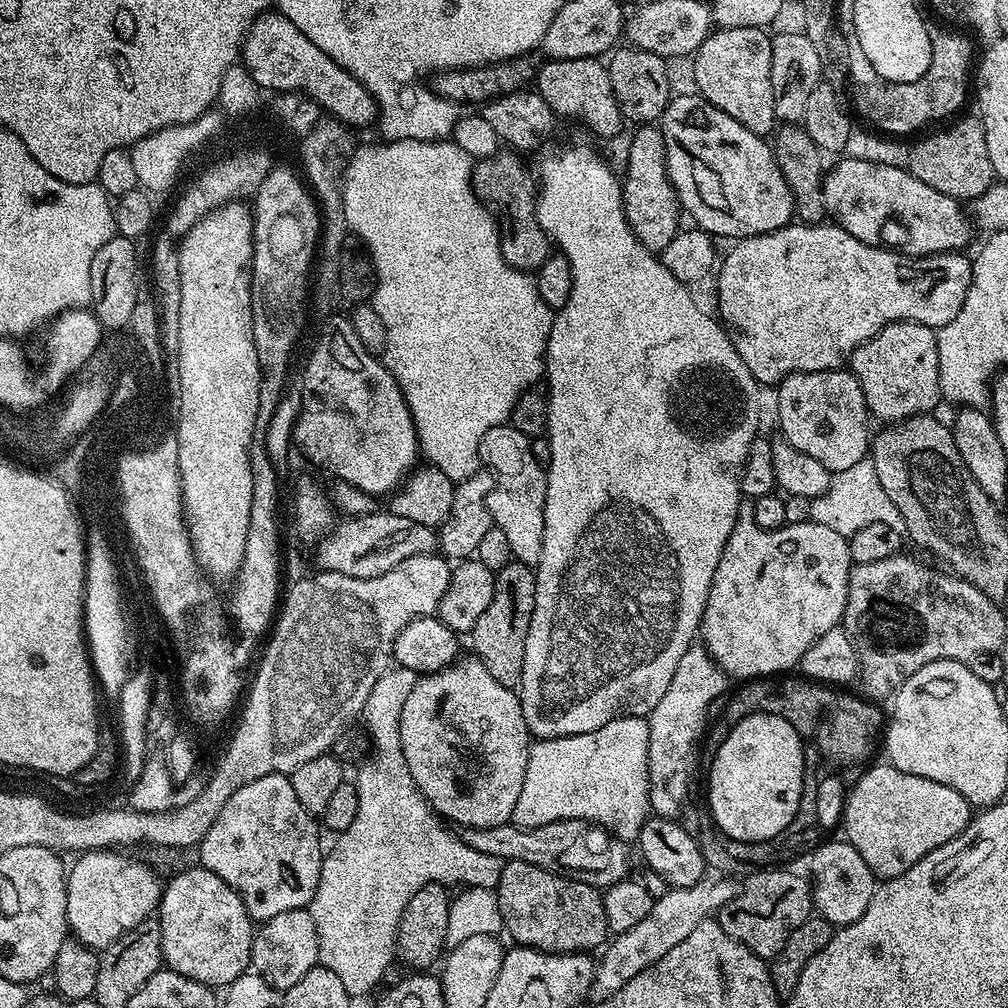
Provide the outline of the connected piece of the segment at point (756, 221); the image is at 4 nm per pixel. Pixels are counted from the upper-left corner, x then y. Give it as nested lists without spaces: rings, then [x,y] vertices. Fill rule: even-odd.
[[[673,95],[658,124],[660,131],[664,133],[668,177],[677,198],[680,199],[681,209],[687,215],[688,212],[692,215],[691,223],[713,238],[766,236],[793,223],[796,207],[792,201],[790,186],[786,186],[782,170],[778,170],[778,162],[772,153],[771,143],[765,137],[746,130],[742,122],[734,122],[730,114],[722,114],[722,110],[718,110],[718,106],[711,104],[704,96],[691,95]]]

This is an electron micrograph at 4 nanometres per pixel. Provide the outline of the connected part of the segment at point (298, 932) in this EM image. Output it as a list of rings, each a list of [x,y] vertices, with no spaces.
[[[295,908],[282,911],[266,920],[253,935],[251,946],[251,967],[258,970],[263,983],[289,984],[298,981],[310,969],[319,965],[320,939],[313,916],[309,909]]]

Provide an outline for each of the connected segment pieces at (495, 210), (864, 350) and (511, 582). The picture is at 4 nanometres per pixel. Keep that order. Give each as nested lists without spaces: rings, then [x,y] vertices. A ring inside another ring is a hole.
[[[500,150],[493,151],[491,156],[485,156],[483,158],[477,159],[475,163],[472,165],[472,189],[476,191],[476,196],[483,204],[488,205],[489,212],[492,213],[493,216],[496,217],[496,226],[500,229],[500,249],[502,250],[502,254],[504,255],[504,261],[508,263],[512,268],[517,268],[519,272],[527,272],[531,273],[533,270],[540,268],[548,261],[548,257],[550,255],[550,241],[548,235],[544,233],[542,230],[542,226],[538,222],[538,218],[536,217],[536,193],[538,191],[538,180],[534,175],[533,169],[532,172],[530,169],[524,165],[523,155],[517,154],[512,150],[504,150],[508,152],[500,152]]]
[[[896,320],[892,324],[887,324],[882,330],[875,332],[871,338],[866,342],[862,342],[852,351],[852,358],[850,361],[850,371],[855,376],[858,386],[862,386],[862,394],[864,395],[864,401],[868,407],[869,413],[873,417],[876,416],[880,419],[880,422],[895,422],[898,420],[905,420],[911,416],[922,416],[925,414],[935,413],[937,410],[936,403],[940,400],[940,344],[936,341],[937,333],[933,329],[928,328],[925,324],[919,324],[918,322],[910,322],[909,320]]]
[[[513,560],[495,573],[494,580],[494,594],[490,604],[470,633],[471,651],[494,678],[507,684],[516,684],[520,681],[526,634],[533,616],[536,574],[531,565]]]

